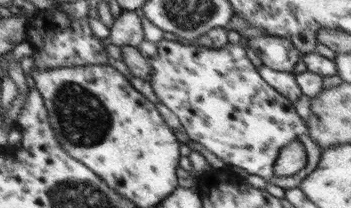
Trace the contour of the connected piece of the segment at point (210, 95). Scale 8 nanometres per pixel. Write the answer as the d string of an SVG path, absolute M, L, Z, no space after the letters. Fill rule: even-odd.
M163 38L156 49L158 55L148 58L152 65L149 82L160 103L179 118L190 140L204 145L225 164L241 167L249 175L258 175L285 191L300 188L302 181L318 167L322 149L312 139L307 123L286 96L262 79L240 45L228 43L219 49L209 49ZM292 141L304 145L307 165L291 177L275 177L274 162L282 147Z

